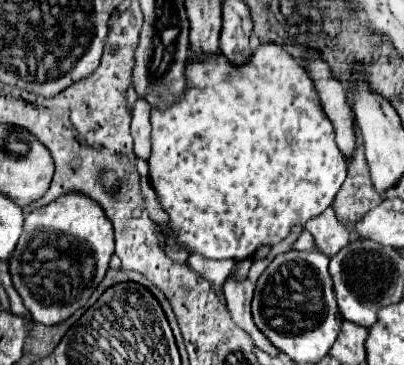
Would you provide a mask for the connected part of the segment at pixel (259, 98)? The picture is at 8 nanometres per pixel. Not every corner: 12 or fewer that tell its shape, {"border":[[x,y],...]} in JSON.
{"border":[[277,44],[191,58],[151,110],[177,240],[247,260],[347,162]]}

